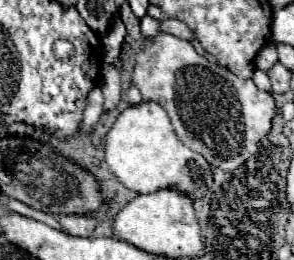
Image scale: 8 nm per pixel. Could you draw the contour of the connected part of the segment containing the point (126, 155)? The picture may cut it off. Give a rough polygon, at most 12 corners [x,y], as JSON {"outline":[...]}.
{"outline":[[157,102],[127,106],[105,160],[139,194],[201,198],[211,166]]}

